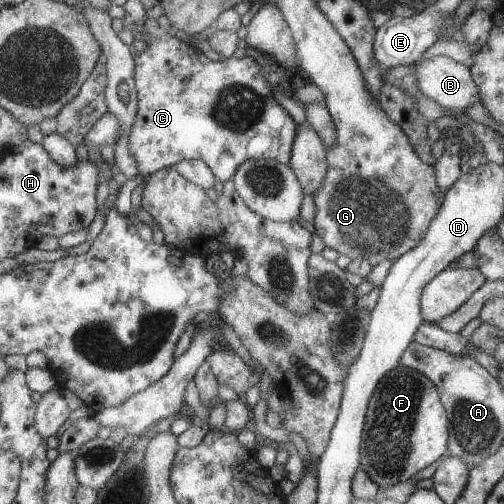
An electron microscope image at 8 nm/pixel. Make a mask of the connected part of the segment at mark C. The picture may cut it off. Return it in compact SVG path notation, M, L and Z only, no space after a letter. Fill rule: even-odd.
M146 17L143 20L143 24L146 30L148 30L144 36L148 34L150 40L146 42L146 50L135 58L135 81L138 93L138 110L134 124L130 129L129 141L127 142L128 150L130 151L132 158L137 160L139 174L143 178L147 178L149 175L158 172L160 169L174 167L176 163L179 163L184 159L200 159L210 167L210 170L212 170L214 176L218 178L218 182L222 185L226 181L233 180L233 176L238 170L238 167L248 159L274 159L285 165L291 163L291 154L297 131L297 124L292 117L290 117L288 111L274 99L274 88L272 88L271 84L266 81L264 76L262 76L262 72L260 72L262 68L253 58L246 56L242 59L223 57L220 61L213 62L194 44L189 44L178 39L174 36L173 32L166 32L166 30L158 25L156 19Z

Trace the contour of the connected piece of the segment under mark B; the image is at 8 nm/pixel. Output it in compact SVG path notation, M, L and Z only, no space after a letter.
M436 55L425 61L420 58L416 64L415 75L420 90L440 106L448 108L448 110L465 112L468 106L481 103L481 90L473 79L471 67L456 62L452 57L446 55Z

